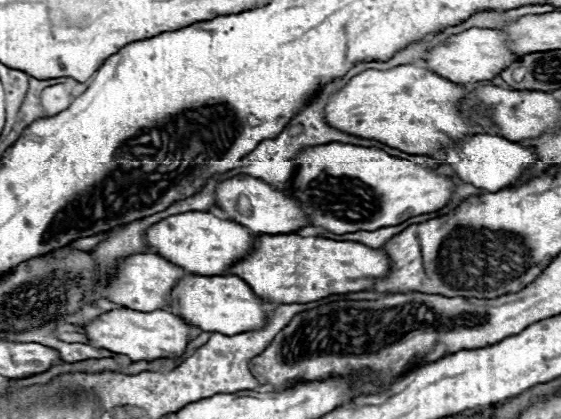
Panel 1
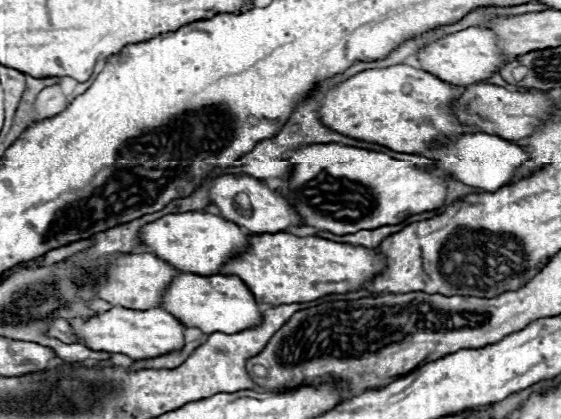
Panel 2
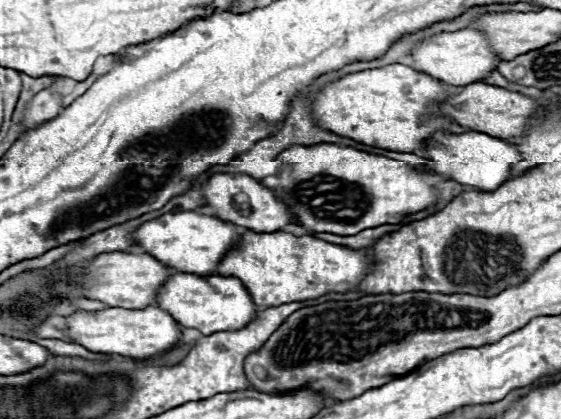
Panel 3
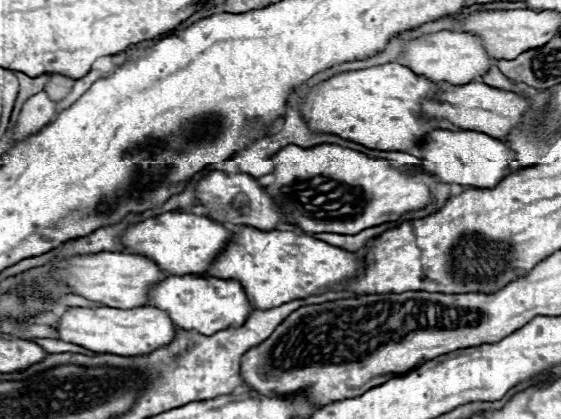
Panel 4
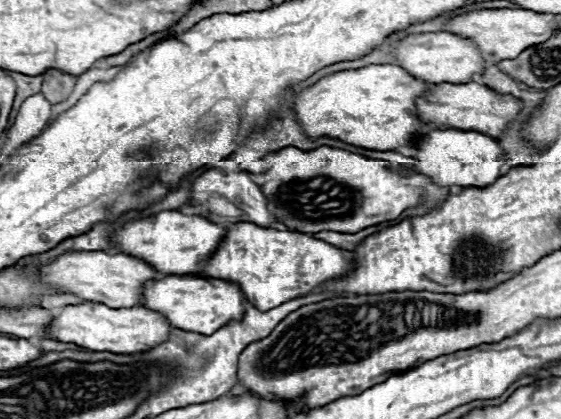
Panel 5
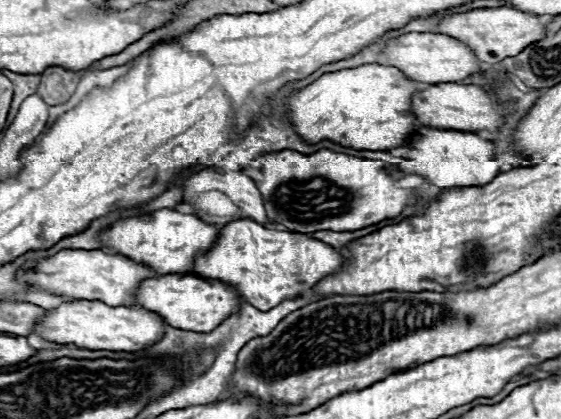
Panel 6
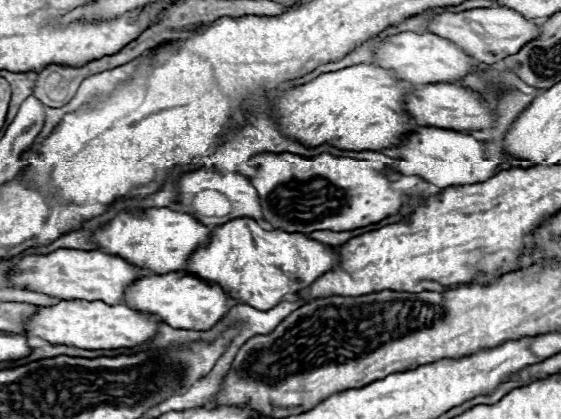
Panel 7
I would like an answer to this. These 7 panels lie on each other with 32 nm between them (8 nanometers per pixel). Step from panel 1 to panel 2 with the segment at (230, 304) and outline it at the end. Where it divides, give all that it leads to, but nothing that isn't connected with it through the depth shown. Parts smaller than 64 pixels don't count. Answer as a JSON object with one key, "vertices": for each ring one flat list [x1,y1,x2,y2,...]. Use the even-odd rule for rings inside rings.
{"vertices":[[178,274,162,294,162,308,174,314,184,326,200,328,204,334,226,332,234,334,256,326,262,318,262,306,256,304,252,292,238,276,198,276]]}

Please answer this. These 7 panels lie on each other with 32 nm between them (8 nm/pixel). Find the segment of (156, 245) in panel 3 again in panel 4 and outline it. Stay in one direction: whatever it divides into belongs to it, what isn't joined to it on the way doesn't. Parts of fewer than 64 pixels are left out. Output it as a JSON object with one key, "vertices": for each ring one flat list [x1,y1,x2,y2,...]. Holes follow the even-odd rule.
{"vertices":[[164,212,156,218,132,224,124,230,120,240,124,250,130,250,130,254,150,254,150,258,154,258,154,262,158,262,158,266,162,266,168,274,204,274,230,240,230,234,230,226,214,222,208,216]]}

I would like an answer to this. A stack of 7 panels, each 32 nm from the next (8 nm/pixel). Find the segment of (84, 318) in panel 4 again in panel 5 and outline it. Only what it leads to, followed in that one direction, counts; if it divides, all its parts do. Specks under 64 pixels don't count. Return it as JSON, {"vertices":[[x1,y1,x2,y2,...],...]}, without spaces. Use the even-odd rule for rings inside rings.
{"vertices":[[82,302,82,304,70,304,60,310,58,316,52,318,50,324,46,324,46,336,54,338,58,342,76,344,80,348,92,350,92,352,116,352,116,354,136,354,146,352,160,342,168,338,170,324,166,316,162,316,156,310,148,310,144,306,134,308,110,308,100,302]]}

